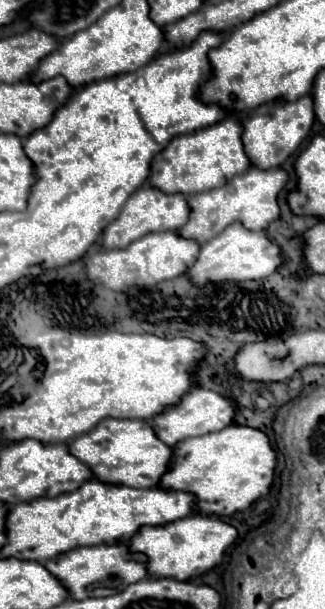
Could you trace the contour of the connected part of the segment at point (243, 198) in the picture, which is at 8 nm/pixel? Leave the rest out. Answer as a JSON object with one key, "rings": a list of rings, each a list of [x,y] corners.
{"rings":[[[253,166],[251,170],[237,174],[221,188],[189,196],[191,218],[187,226],[181,228],[181,234],[187,234],[187,238],[199,238],[199,242],[205,244],[237,220],[251,226],[251,230],[265,230],[273,220],[279,218],[279,192],[285,188],[287,180],[289,174],[283,168],[261,170]]]}

